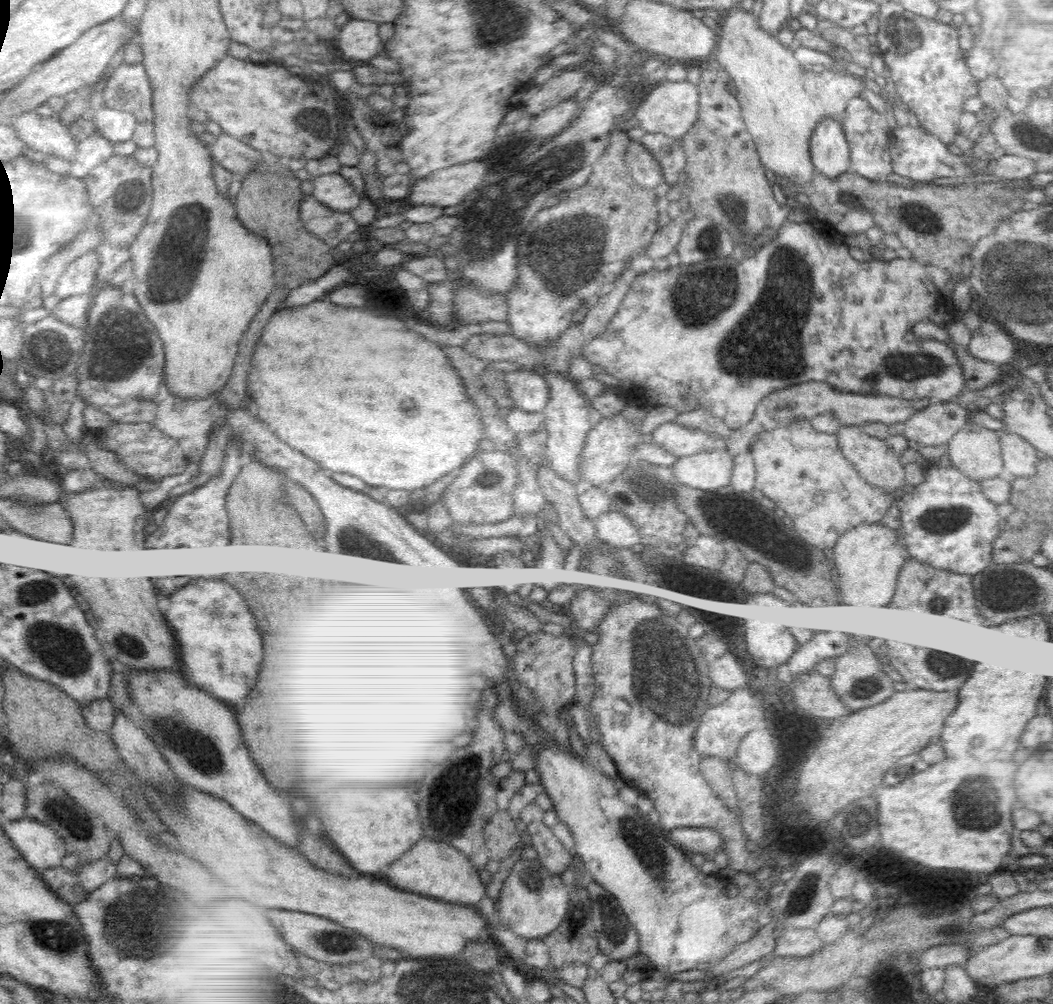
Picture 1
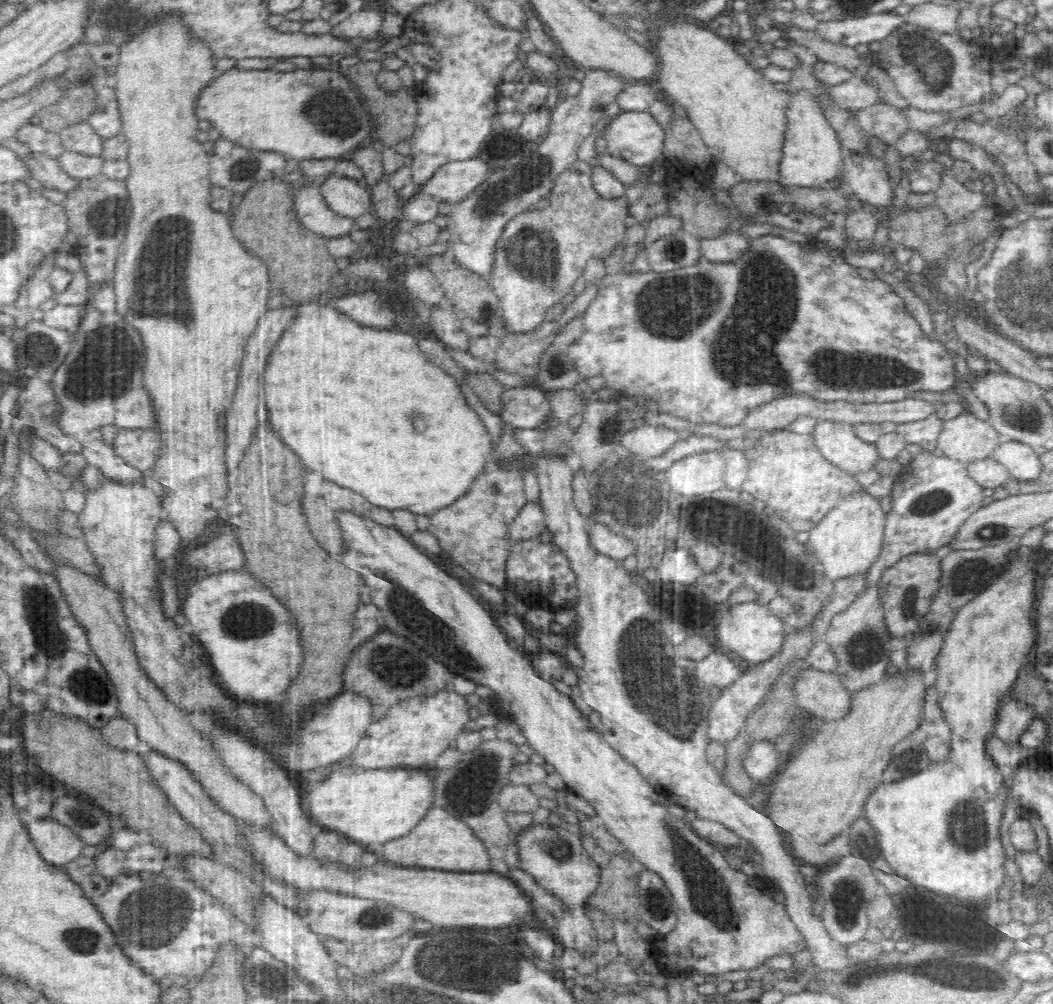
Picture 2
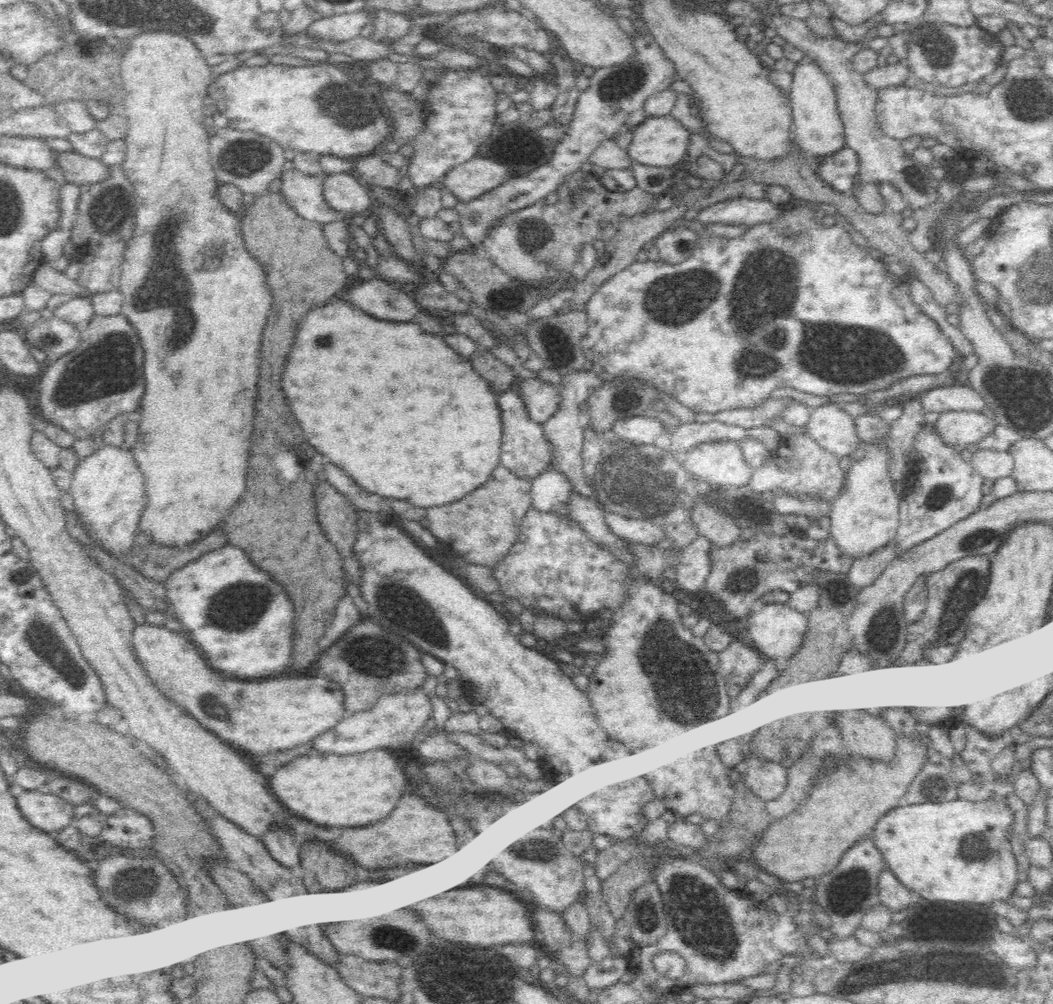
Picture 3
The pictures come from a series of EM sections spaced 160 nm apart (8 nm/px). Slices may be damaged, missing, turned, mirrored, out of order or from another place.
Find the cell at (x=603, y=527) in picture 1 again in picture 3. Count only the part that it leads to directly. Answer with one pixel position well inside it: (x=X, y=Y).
(x=635, y=532)

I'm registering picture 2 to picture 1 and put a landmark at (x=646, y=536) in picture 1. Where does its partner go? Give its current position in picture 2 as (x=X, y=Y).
(x=628, y=549)

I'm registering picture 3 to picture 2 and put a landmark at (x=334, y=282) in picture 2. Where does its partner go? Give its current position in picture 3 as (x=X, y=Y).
(x=341, y=270)

